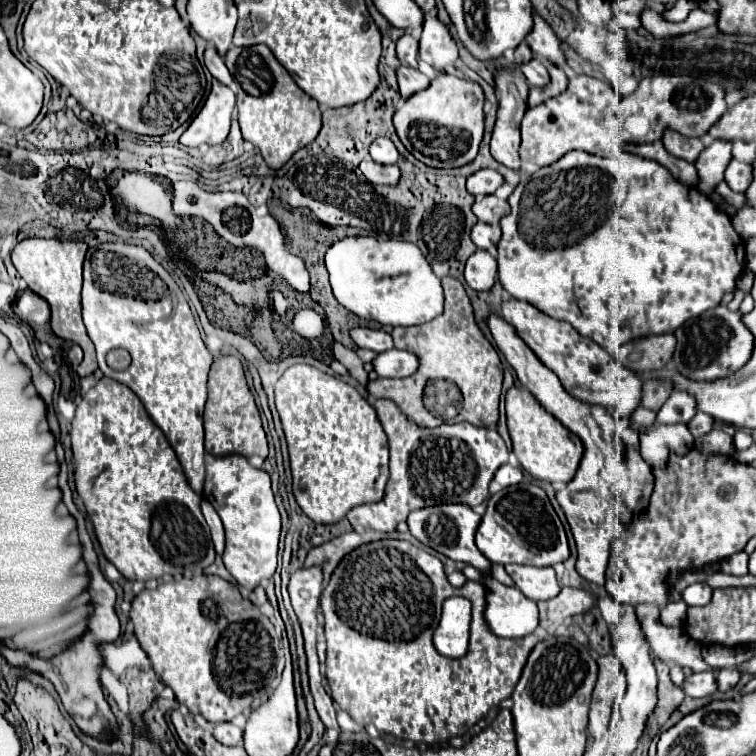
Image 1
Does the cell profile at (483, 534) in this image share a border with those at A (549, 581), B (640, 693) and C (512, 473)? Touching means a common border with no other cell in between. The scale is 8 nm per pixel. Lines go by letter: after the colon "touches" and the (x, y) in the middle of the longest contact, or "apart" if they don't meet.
A: touches (529, 565)
B: apart
C: touches (513, 484)

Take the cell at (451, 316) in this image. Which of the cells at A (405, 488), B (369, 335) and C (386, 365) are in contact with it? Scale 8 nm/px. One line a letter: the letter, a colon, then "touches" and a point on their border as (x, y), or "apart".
A: touches (405, 413)
B: touches (392, 340)
C: touches (417, 360)

